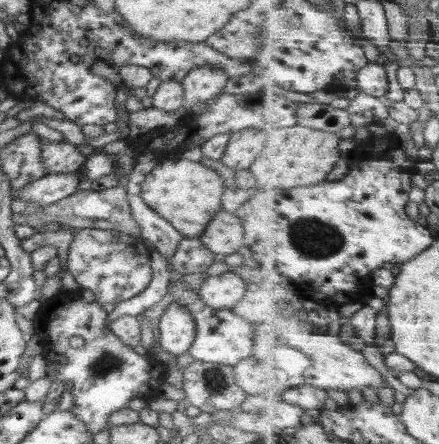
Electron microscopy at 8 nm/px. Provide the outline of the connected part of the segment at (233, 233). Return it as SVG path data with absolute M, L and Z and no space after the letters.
M219 209L198 237L214 254L231 255L243 245L244 229L234 213Z

